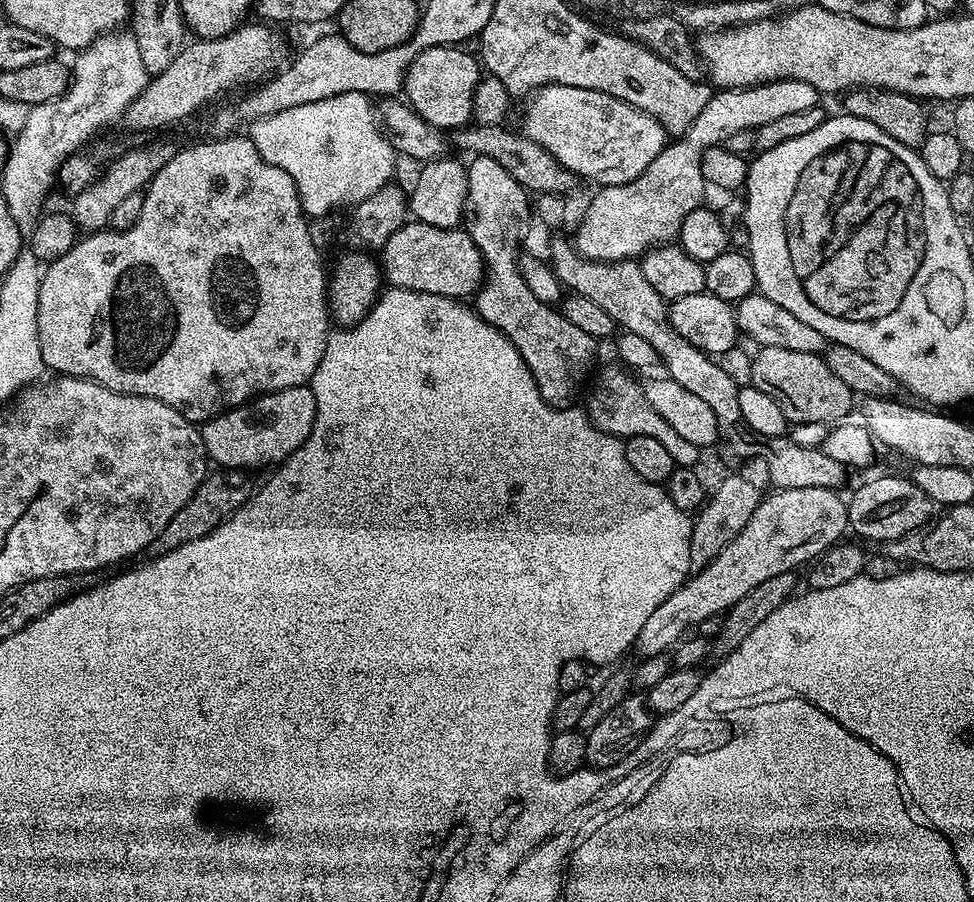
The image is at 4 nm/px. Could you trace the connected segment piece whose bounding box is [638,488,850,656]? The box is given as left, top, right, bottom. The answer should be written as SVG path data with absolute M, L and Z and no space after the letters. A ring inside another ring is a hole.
M781 488L767 495L742 532L704 570L689 575L679 590L646 618L639 647L644 647L648 656L667 653L687 628L726 613L750 594L754 586L762 586L762 582L774 578L774 574L792 572L799 564L807 565L823 556L850 528L848 505L840 495L831 488Z

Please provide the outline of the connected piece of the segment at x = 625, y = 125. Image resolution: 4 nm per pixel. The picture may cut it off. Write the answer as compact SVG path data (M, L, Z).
M549 84L539 96L540 109L527 112L523 131L567 170L581 179L597 180L601 187L624 185L640 177L667 147L668 132L659 120L613 95Z

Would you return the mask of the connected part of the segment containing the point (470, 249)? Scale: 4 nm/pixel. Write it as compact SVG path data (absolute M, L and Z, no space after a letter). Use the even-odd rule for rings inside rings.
M417 220L407 221L383 243L382 274L396 288L448 298L471 297L479 291L486 263L469 233L459 228L442 228Z

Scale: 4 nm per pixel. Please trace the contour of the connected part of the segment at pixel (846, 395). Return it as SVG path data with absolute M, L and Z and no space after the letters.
M782 346L761 347L760 353L753 355L751 387L760 388L766 394L770 394L778 402L778 406L784 412L785 421L793 425L806 423L820 423L827 426L835 425L843 421L852 408L854 394L850 386L842 380L825 362L823 355L815 352L799 352L798 350L786 350Z

